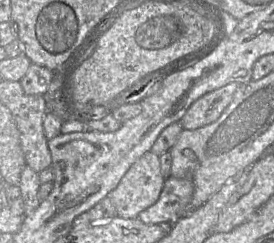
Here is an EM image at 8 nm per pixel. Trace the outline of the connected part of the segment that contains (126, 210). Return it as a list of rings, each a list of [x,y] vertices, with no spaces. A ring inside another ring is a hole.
[[[149,151],[133,163],[107,198],[116,208],[117,216],[134,219],[158,201],[165,180],[160,157]]]

